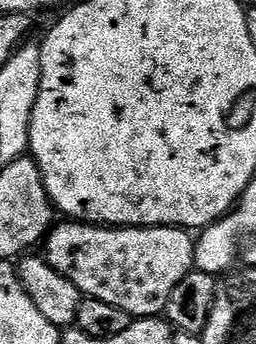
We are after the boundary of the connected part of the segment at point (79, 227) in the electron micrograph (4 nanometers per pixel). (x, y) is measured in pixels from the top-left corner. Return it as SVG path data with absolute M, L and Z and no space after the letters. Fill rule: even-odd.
M63 221L60 227L59 224L52 226L45 239L46 247L45 258L47 264L53 269L57 269L57 273L61 273L61 277L69 277L69 281L73 281L73 285L77 285L80 296L96 299L97 301L106 301L109 305L117 305L121 309L125 309L125 313L129 313L135 319L150 319L162 316L167 309L169 293L173 293L173 289L181 281L181 277L185 277L195 267L195 239L190 230L181 227L109 227L98 223Z

